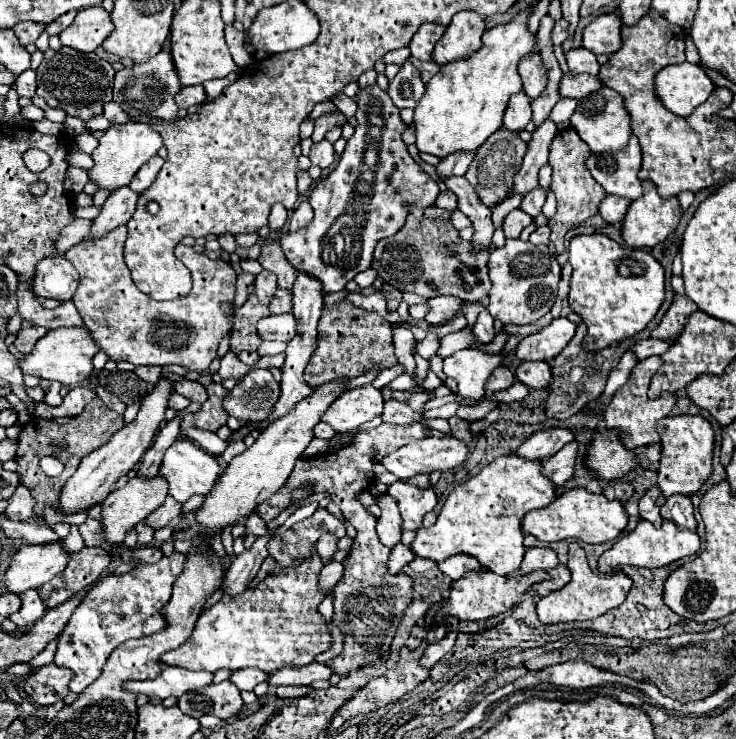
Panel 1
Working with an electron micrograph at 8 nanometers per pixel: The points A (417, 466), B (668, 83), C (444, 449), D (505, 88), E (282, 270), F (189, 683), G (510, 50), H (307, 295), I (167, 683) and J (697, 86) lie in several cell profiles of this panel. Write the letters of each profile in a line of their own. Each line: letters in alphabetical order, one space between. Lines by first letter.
A C
B J
D G
E
F I
H

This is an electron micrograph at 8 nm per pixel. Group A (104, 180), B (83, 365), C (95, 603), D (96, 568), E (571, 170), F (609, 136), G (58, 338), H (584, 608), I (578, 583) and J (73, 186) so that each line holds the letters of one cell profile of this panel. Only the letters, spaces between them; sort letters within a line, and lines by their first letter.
A
B G
C
D
E
F
H I
J

